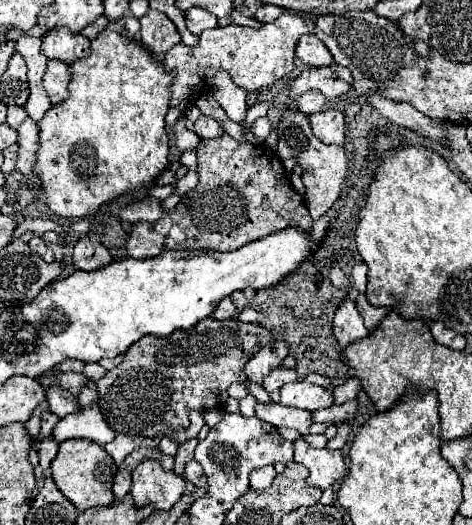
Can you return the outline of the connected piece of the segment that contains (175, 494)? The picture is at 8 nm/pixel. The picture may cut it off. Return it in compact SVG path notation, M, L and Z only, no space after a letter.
M145 459L133 469L131 495L137 507L153 503L155 509L171 509L185 493L185 479L161 467L155 459Z

